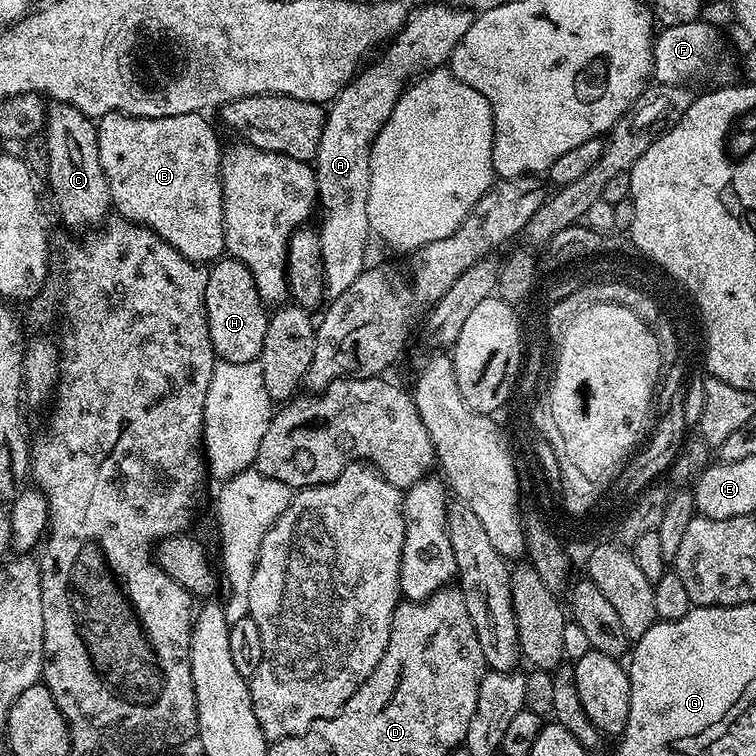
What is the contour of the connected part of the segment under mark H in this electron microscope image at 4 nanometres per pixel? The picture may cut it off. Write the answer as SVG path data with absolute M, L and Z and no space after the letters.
M221 258L207 269L207 273L204 305L212 349L226 362L259 361L270 312L258 294L258 286L254 286L250 270L246 270L240 260Z

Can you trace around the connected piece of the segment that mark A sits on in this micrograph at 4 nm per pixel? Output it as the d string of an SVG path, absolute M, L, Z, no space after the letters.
M424 4L417 12L415 9L409 15L408 23L383 49L384 57L349 80L336 99L327 105L322 138L314 157L325 297L342 294L342 290L347 290L366 267L364 251L368 248L370 237L366 202L370 190L372 140L390 118L406 85L434 68L445 67L451 61L454 46L462 42L462 34L470 30L473 19L469 9L447 8L444 4Z

